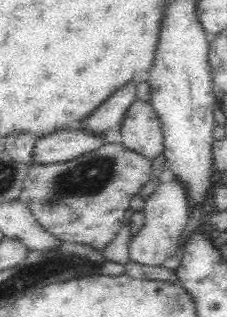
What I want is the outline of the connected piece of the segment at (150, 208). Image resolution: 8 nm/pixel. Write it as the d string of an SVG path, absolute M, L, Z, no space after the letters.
M174 180L160 183L151 196L145 199L143 216L145 222L135 236L131 236L128 245L129 259L143 265L162 265L175 253L179 253L181 235L187 226L190 211L186 205L186 192Z

